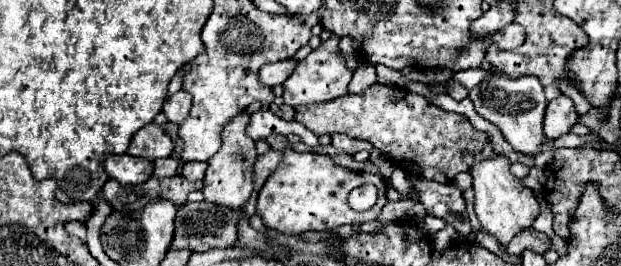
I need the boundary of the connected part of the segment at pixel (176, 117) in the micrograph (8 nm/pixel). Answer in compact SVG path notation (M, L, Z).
M180 90L178 94L170 96L164 106L162 106L162 114L168 118L168 122L180 126L182 120L186 120L188 112L190 112L190 104L192 104L192 98L190 94L186 94L184 90Z

